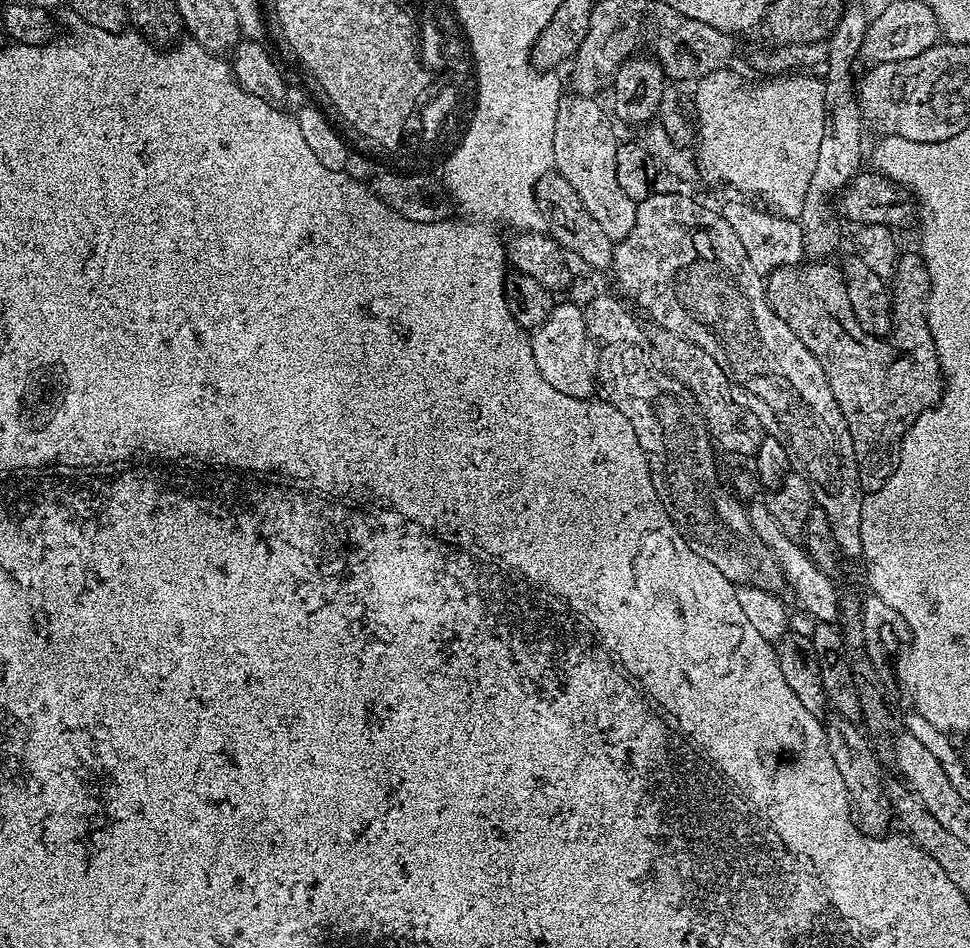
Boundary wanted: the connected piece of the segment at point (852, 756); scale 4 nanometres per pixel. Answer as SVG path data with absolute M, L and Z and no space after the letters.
M829 715L823 721L823 725L826 750L830 750L830 758L834 758L838 774L842 774L842 782L848 791L850 812L856 827L866 836L883 837L889 831L888 823L892 824L894 817L887 794L884 792L886 776L880 773L880 764L868 745L869 737L845 716Z

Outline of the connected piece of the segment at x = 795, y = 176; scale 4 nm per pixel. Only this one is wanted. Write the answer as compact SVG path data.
M727 67L706 74L695 81L696 132L700 135L698 164L708 176L737 188L740 192L761 192L772 199L773 213L795 220L803 208L807 186L814 175L818 150L821 149L824 120L827 110L824 105L824 83L814 74L781 74L765 79L765 84L744 84L744 80Z

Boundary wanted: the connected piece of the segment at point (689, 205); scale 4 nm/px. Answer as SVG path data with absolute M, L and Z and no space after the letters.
M653 191L652 195L647 196L645 200L637 203L634 228L630 230L630 234L626 234L624 240L619 241L613 247L610 272L616 275L616 280L620 283L621 290L625 292L623 295L633 305L636 303L653 320L651 323L655 327L664 328L667 332L673 332L675 336L686 338L690 342L694 342L694 346L702 346L702 350L706 350L706 354L710 354L710 358L714 358L714 362L718 362L718 366L722 366L722 370L728 375L733 385L747 397L746 403L749 408L754 410L754 414L758 419L760 419L760 425L764 427L765 433L774 437L778 442L782 442L782 446L786 446L786 454L792 463L791 471L808 481L815 506L821 507L829 515L829 522L832 524L832 540L834 544L840 547L841 554L844 556L859 557L864 551L862 542L860 541L860 524L862 523L862 506L864 505L864 501L861 496L862 481L860 479L860 469L856 467L854 438L850 438L850 426L846 426L846 418L842 414L842 410L838 406L838 402L826 382L826 374L822 370L818 358L814 358L814 354L810 354L810 350L806 350L806 346L802 346L802 342L794 334L794 330L790 330L790 326L786 326L786 322L782 322L782 318L778 318L778 314L768 305L766 280L762 272L760 276L759 270L752 265L752 260L748 257L749 245L742 238L738 238L733 227L730 226L730 223L726 222L721 213L716 210L711 212L706 205L699 204L698 201L691 200L690 197L683 196L680 192L660 191Z

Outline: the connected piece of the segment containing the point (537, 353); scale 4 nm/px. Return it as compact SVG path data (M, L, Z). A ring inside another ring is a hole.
M557 303L552 312L542 322L542 326L531 333L534 366L538 366L538 374L554 386L562 394L570 398L587 400L598 388L598 372L594 360L588 357L584 349L584 340L589 339L588 323L584 321L584 308L576 304Z

